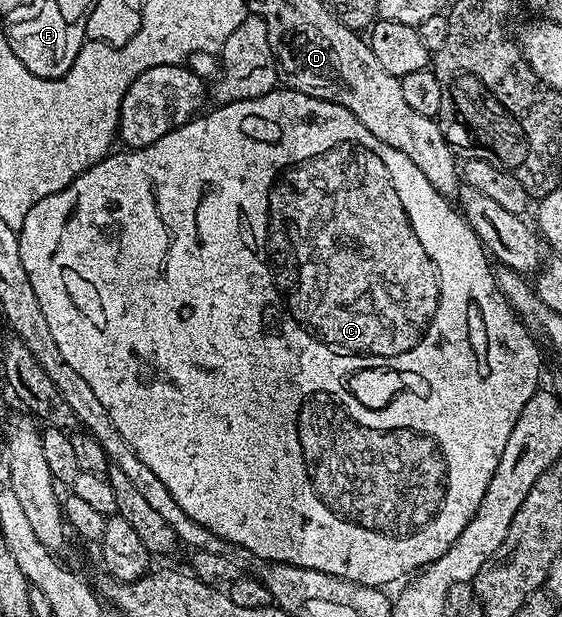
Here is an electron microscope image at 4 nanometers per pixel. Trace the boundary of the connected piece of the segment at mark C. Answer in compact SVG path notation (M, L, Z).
M287 88L271 90L261 98L225 102L215 108L217 110L209 109L191 122L177 125L166 132L162 140L154 140L154 144L143 146L140 150L128 148L123 151L125 154L109 153L108 157L79 174L62 192L54 192L54 196L38 200L38 204L26 212L26 220L18 231L22 268L26 268L26 276L30 276L30 285L34 287L38 305L46 315L46 325L58 343L62 357L70 363L74 372L78 372L78 376L82 376L82 380L86 380L86 384L90 384L90 388L94 388L94 396L98 396L106 412L110 412L110 420L114 420L118 432L126 436L126 444L136 453L137 459L142 460L162 480L179 508L191 520L197 521L233 547L241 546L257 554L257 559L316 569L346 581L357 582L358 585L387 587L387 582L396 582L403 574L415 575L438 560L452 547L454 540L462 536L466 524L470 524L478 512L488 491L490 476L494 476L494 468L498 468L498 460L502 460L502 448L506 448L506 440L510 440L510 432L514 432L514 420L518 420L522 408L526 408L526 400L530 400L530 396L534 396L541 385L537 339L514 313L506 296L502 296L490 255L464 215L455 205L448 206L449 199L438 193L430 180L418 172L418 164L414 164L414 160L402 156L398 148L382 144L382 140L371 134L346 108Z

